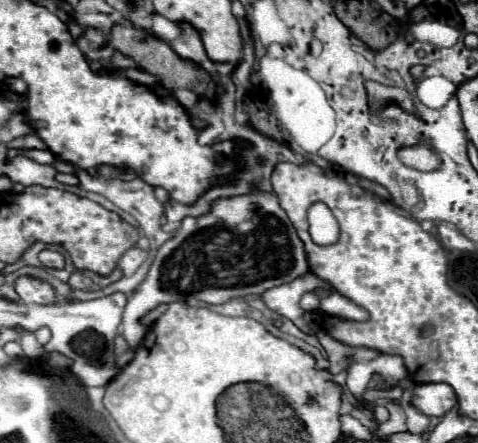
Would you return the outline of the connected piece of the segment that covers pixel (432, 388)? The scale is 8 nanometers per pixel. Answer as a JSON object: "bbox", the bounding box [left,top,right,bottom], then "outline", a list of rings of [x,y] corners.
{"bbox":[413,384,457,416],"outline":[[[417,384],[413,404],[427,416],[445,416],[457,404],[457,396],[447,384]]]}

